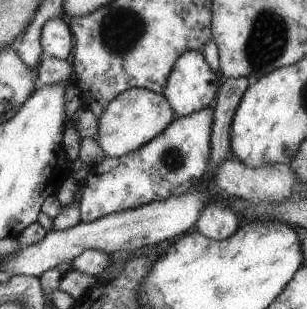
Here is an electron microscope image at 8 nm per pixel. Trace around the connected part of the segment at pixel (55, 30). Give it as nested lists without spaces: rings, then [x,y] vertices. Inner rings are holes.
[[[61,16],[49,19],[40,33],[40,42],[45,55],[69,60],[71,51],[74,51],[72,31]]]

